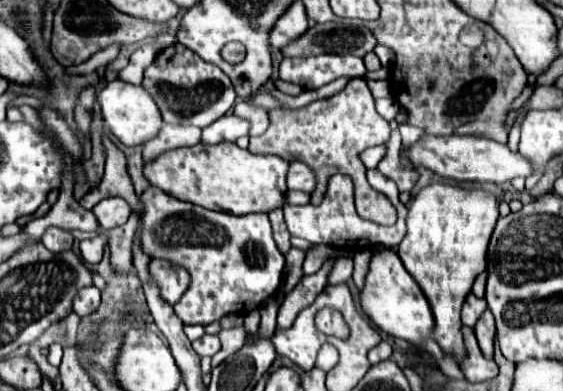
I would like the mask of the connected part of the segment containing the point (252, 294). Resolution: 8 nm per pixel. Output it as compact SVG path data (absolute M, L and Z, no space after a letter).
M153 186L145 190L145 224L141 230L141 244L151 258L167 258L189 270L191 284L175 306L175 314L183 320L183 324L207 326L227 314L249 314L277 292L285 268L285 256L281 256L279 248L275 246L267 214L235 216L215 212L177 200Z

